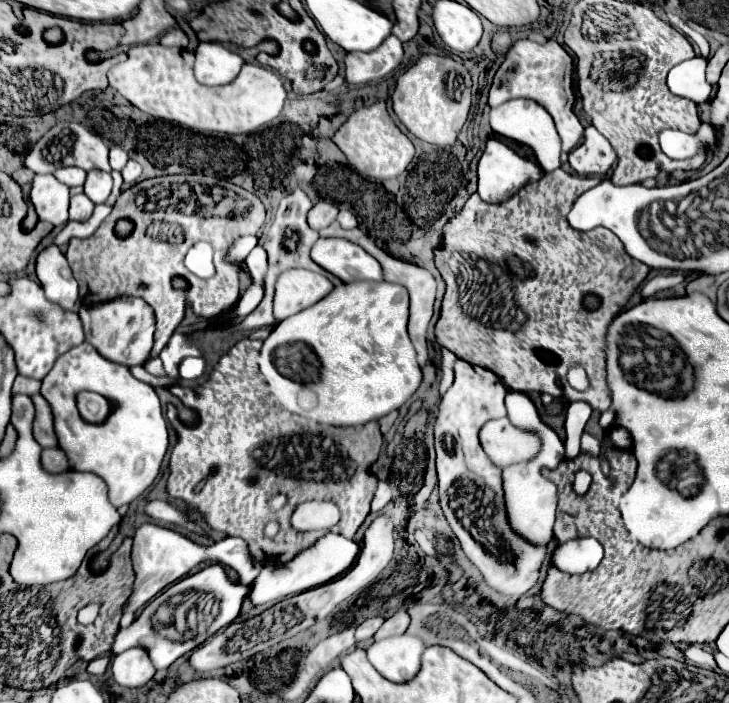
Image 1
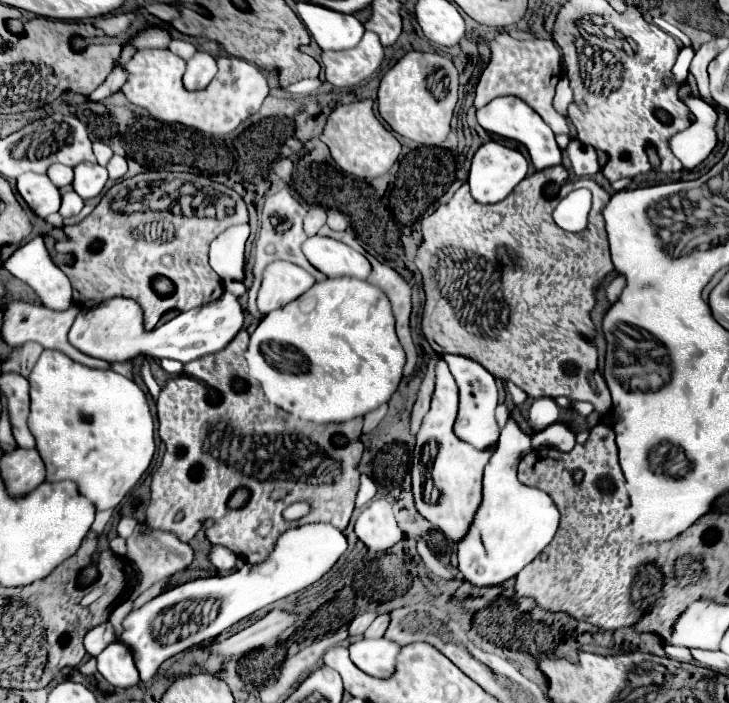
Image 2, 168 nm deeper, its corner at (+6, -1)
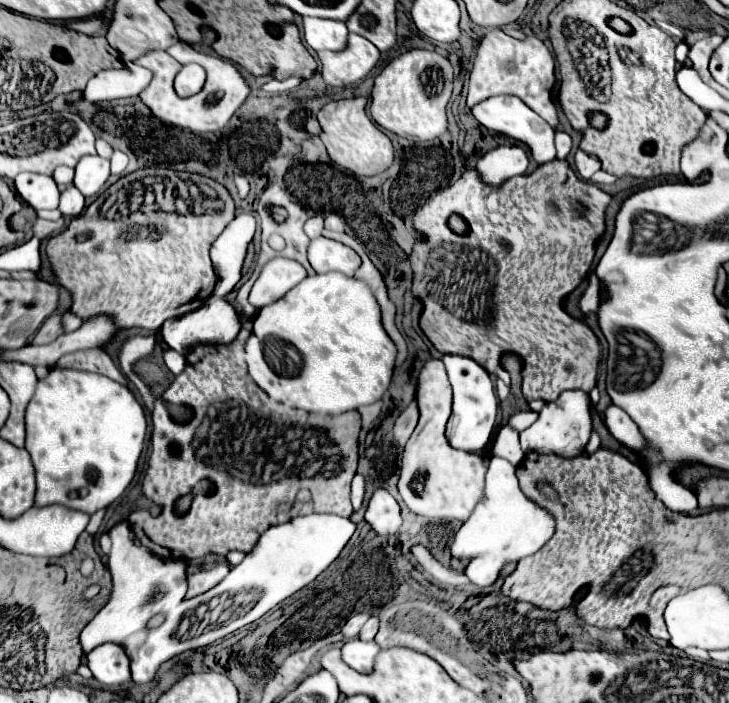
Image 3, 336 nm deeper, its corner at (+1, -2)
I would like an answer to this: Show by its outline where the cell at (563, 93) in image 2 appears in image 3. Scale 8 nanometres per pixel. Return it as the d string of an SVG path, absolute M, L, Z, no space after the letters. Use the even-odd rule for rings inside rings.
M557 131L555 133L555 147L557 147L557 159L565 159L571 151L571 137L563 131Z

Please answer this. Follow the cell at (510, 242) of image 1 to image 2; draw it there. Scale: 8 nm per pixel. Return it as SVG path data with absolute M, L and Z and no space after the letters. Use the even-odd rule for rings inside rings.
M554 166L526 176L512 196L494 206L478 204L470 196L468 184L464 184L448 204L438 206L430 216L422 216L422 244L418 248L416 266L422 272L426 290L422 332L428 344L438 354L458 354L476 360L490 370L494 378L514 382L530 398L568 396L572 400L586 400L594 406L594 412L606 416L612 408L612 396L598 370L590 310L596 306L600 284L614 272L600 214L602 200L608 198L610 194L592 178L572 182L564 166ZM576 188L588 188L594 194L596 210L592 210L590 232L572 234L552 220L556 204Z

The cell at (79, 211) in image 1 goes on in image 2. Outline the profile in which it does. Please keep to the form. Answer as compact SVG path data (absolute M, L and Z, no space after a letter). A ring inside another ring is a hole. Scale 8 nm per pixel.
M66 190L66 192L62 194L62 206L60 206L62 218L76 216L82 208L84 208L84 200L82 200L74 190Z

